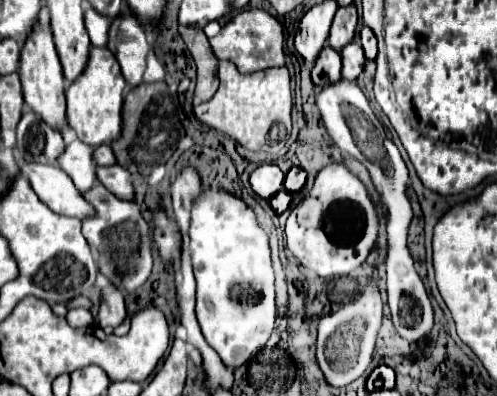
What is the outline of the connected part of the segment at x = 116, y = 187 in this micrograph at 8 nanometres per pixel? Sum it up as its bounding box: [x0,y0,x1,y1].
[98,166,134,202]

